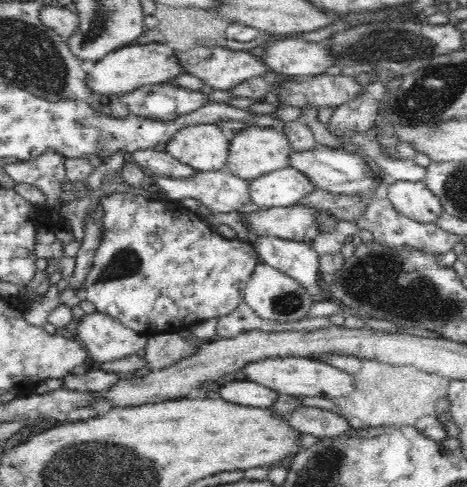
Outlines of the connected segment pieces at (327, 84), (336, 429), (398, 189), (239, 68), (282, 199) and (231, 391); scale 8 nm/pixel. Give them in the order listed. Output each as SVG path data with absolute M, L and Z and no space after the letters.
M328 72L310 77L304 82L284 82L280 86L280 102L304 108L306 104L312 106L343 105L346 101L354 101L363 93L363 86L356 84L352 77L335 72L328 76Z
M298 405L284 418L299 432L312 434L319 439L339 438L351 427L342 415L334 411L305 405Z
M422 180L390 183L387 196L393 209L416 222L436 223L443 212L439 199Z
M208 45L198 46L198 48L184 50L184 52L181 52L181 50L176 51L176 57L178 57L180 65L182 65L182 72L200 78L200 80L204 81L204 84L208 84L215 90L230 91L234 86L242 84L248 78L262 76L262 74L269 72L268 65L264 64L264 61L252 54L251 51L231 50L218 45L215 47Z
M288 166L249 181L251 202L262 209L300 204L315 186L299 170Z
M232 381L219 388L220 396L240 406L269 407L279 393L271 388L250 381Z

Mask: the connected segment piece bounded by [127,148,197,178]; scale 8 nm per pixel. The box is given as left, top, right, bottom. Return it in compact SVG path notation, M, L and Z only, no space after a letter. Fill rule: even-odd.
M146 148L132 152L127 159L134 162L142 170L152 176L167 176L168 178L190 178L197 170L190 165L177 161L168 151L158 151Z

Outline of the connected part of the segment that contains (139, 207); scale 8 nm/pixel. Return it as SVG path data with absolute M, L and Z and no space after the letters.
M112 193L100 198L99 203L105 213L103 219L104 233L94 257L92 270L90 270L90 274L88 274L88 278L86 278L83 286L84 299L95 304L98 312L114 317L122 322L122 325L136 332L146 334L150 338L159 333L184 333L189 326L217 316L219 318L226 316L242 304L248 280L250 280L252 272L254 272L256 266L260 263L259 254L248 240L243 241L238 238L226 240L220 233L210 228L204 222L202 216L196 211L191 212L188 208L184 208L180 201L169 201L167 199L154 201L147 200L144 196L134 195L133 193Z

